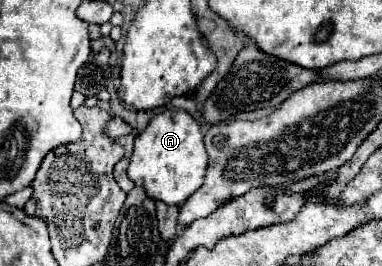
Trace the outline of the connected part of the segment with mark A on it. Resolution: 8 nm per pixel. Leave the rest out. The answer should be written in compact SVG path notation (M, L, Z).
M165 109L157 113L135 139L135 149L129 159L129 179L143 187L145 193L167 205L181 205L203 183L207 171L207 151L199 123L183 109Z

